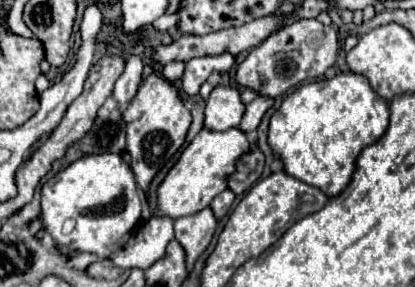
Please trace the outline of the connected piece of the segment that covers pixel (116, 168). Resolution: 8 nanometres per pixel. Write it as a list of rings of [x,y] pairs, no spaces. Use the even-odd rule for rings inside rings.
[[[117,153],[85,155],[73,161],[41,187],[39,219],[43,231],[47,231],[57,245],[103,257],[103,247],[115,245],[141,219],[141,195],[131,167]],[[67,219],[73,219],[75,227],[65,235],[63,223]]]

